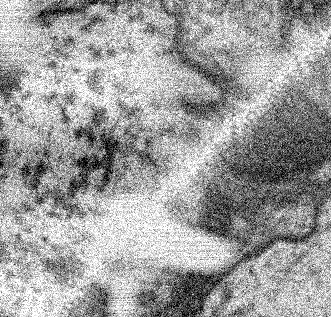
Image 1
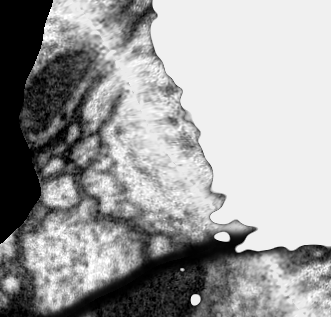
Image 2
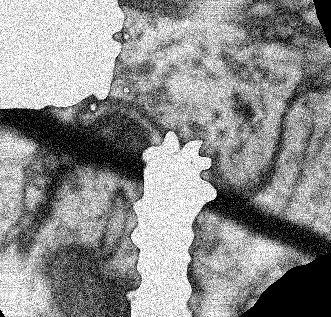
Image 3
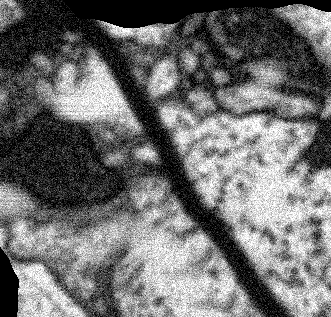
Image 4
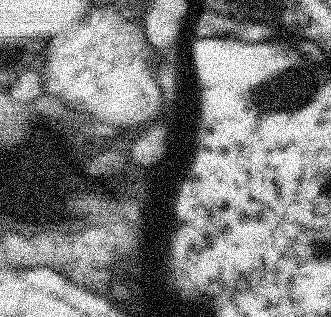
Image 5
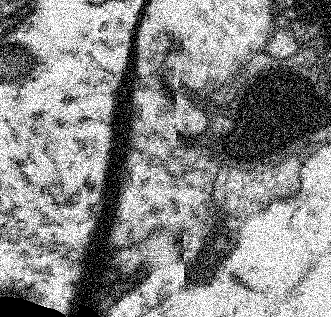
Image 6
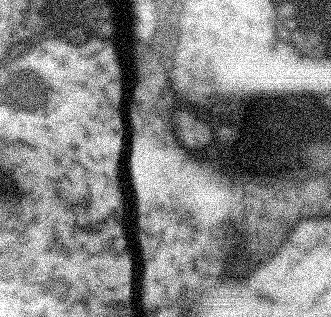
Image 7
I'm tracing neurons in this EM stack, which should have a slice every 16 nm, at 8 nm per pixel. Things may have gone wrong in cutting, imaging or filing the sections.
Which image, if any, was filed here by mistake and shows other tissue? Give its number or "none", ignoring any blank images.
3

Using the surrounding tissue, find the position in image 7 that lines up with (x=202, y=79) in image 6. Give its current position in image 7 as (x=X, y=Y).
(x=204, y=95)

